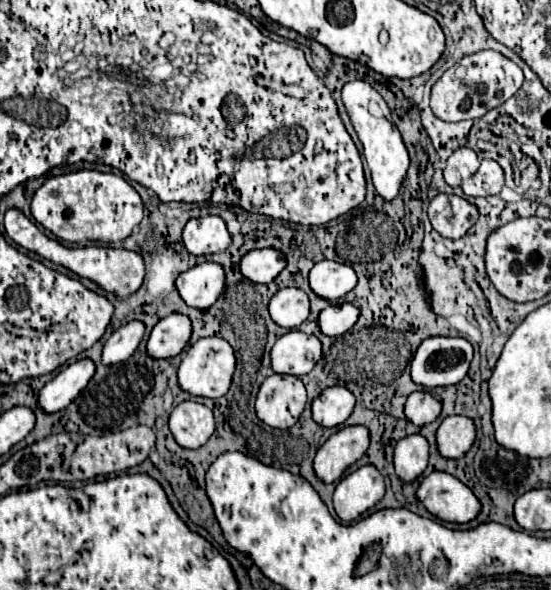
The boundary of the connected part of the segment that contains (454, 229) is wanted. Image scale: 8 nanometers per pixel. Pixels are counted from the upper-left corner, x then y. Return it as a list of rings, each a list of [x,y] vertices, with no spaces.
[[[439,193],[429,203],[429,221],[433,229],[447,239],[461,239],[479,219],[477,207],[457,195]]]

